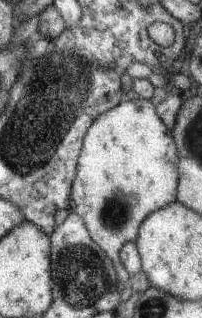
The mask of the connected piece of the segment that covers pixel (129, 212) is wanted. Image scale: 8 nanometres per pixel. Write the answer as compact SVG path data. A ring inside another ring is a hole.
M123 98L117 105L100 113L85 132L69 197L91 239L112 261L118 282L125 282L130 276L119 257L121 246L134 241L140 221L149 212L176 200L179 159L172 133L163 125L149 100Z

